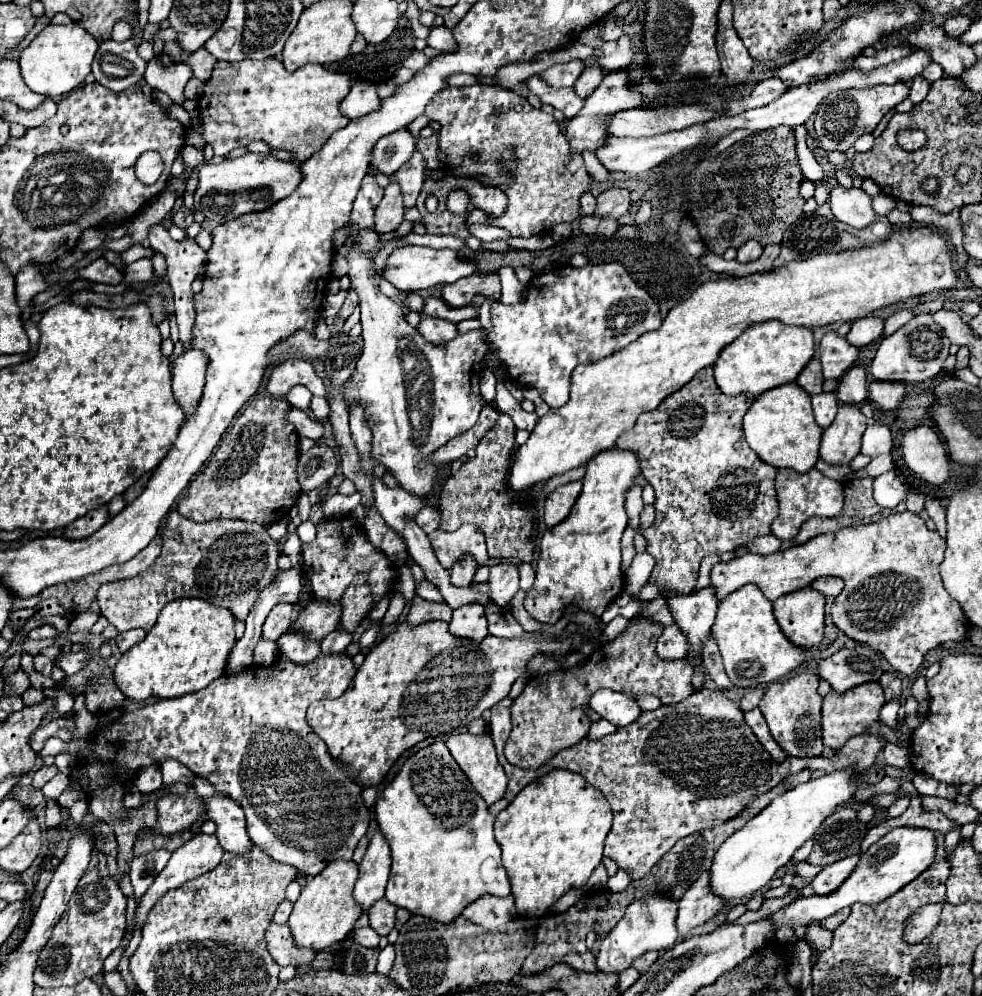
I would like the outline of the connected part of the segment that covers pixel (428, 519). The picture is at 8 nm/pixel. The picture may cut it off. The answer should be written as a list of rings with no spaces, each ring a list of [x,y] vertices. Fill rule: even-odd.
[[[424,506],[416,516],[414,516],[414,522],[422,528],[426,534],[430,534],[440,526],[440,512],[430,508],[430,506]]]

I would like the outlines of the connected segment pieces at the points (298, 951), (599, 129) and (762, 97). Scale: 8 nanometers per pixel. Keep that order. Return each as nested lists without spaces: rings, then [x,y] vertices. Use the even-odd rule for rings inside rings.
[[[270,924],[266,930],[268,952],[280,966],[302,966],[314,960],[314,952],[306,948],[296,948],[288,924]]]
[[[626,70],[606,74],[604,80],[600,82],[600,86],[588,96],[580,114],[574,116],[566,126],[566,136],[568,136],[568,142],[572,146],[572,152],[582,152],[582,150],[596,152],[596,148],[606,138],[606,124],[614,116],[614,112],[636,108],[638,104],[640,104],[640,94],[636,92],[636,86],[628,84],[628,72]]]
[[[778,76],[766,78],[766,80],[762,80],[762,82],[758,82],[754,86],[750,96],[742,96],[738,100],[730,100],[728,108],[726,108],[726,114],[734,116],[734,114],[740,114],[740,112],[750,110],[750,108],[766,106],[766,104],[774,102],[778,96],[782,96],[786,90],[788,90],[788,86]]]

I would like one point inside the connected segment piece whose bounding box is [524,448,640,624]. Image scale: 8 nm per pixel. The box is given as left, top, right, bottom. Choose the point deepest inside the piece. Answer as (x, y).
(579, 564)

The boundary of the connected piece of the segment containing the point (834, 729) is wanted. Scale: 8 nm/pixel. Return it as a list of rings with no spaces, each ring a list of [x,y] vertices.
[[[878,682],[860,684],[860,688],[850,688],[844,694],[830,692],[822,702],[822,740],[824,740],[824,746],[828,746],[832,750],[840,750],[850,738],[868,732],[868,734],[879,734],[888,742],[898,744],[903,748],[910,748],[910,735],[906,735],[900,740],[896,731],[880,722],[880,708],[884,706],[884,702],[886,702],[884,690]]]

